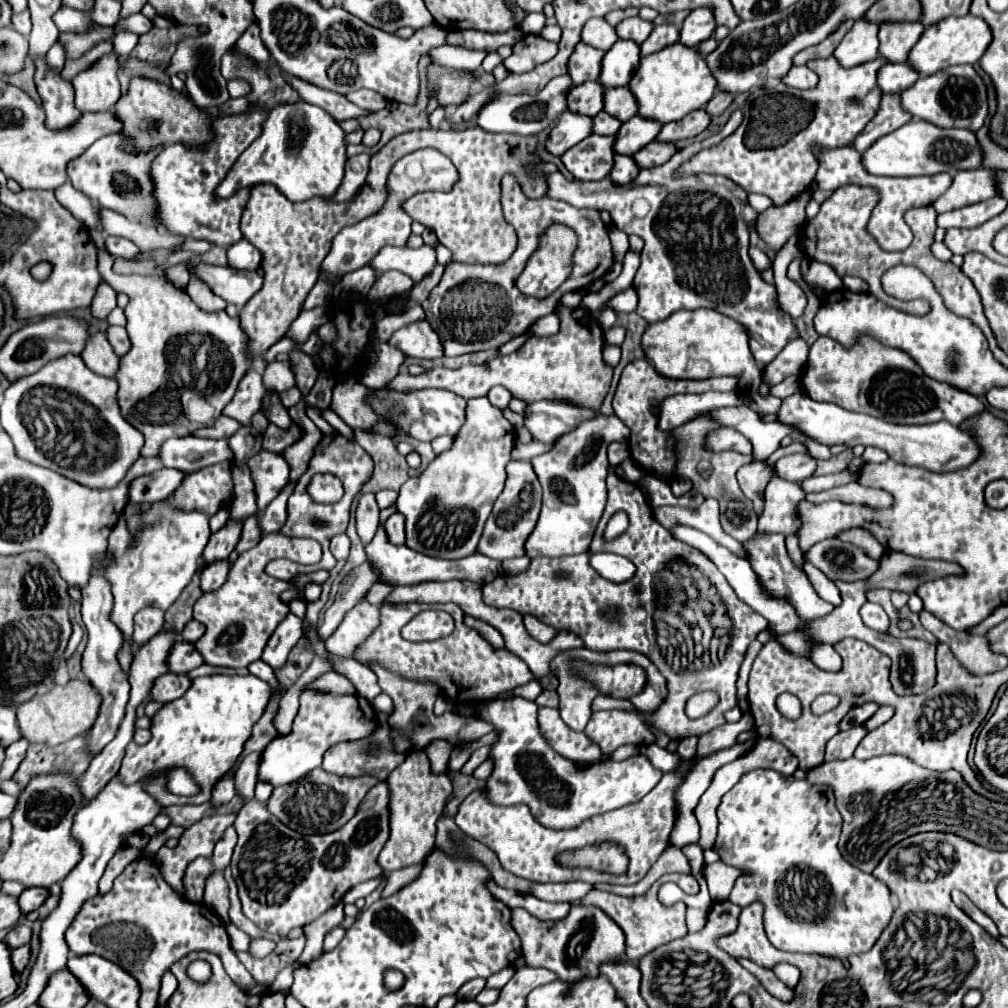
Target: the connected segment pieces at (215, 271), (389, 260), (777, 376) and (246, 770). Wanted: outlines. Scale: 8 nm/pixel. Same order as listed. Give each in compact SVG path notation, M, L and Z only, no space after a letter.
M188 263L188 271L190 275L200 277L212 293L236 307L244 307L246 301L262 287L262 275L256 271L238 271L234 267L210 263Z
M430 245L418 249L410 247L382 247L380 253L370 261L376 275L396 269L406 273L414 283L420 283L436 267L436 251Z
M798 337L794 341L790 341L782 353L764 367L764 383L768 387L784 381L786 377L798 373L804 363L806 363L806 357L808 357L808 345Z
M250 753L248 757L244 757L240 767L236 769L234 787L236 787L236 795L240 795L244 799L244 803L254 797L254 785L258 781L256 779L258 763L260 763L260 755L258 753Z

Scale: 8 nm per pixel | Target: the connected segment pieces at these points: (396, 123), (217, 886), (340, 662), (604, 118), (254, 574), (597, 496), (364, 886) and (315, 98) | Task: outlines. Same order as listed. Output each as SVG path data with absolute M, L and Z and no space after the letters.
M428 54L422 55L418 68L420 73L420 92L418 100L412 105L408 103L400 103L398 109L394 111L378 111L374 115L362 117L358 119L362 123L362 129L368 127L376 127L382 131L382 139L380 145L388 143L392 137L412 131L412 129L428 129L428 115L426 115L426 103L429 103L428 88L427 88L427 67L432 63L432 59Z
M214 873L210 875L210 879L206 879L206 889L204 889L204 905L210 907L210 911L214 911L214 915L218 915L224 923L228 923L228 907L230 907L230 899L228 899L228 883L224 879L222 873Z
M332 655L330 663L332 663L332 669L336 673L340 673L346 679L352 681L352 685L358 691L358 695L362 695L366 701L372 703L374 697L382 693L382 689L376 683L376 675L368 667L360 665L358 661L354 661L354 659L342 659L342 657L334 657Z
M600 111L596 117L594 117L594 135L614 135L618 131L622 123L610 115L606 115L604 111Z
M268 533L254 549L242 553L230 567L226 583L218 591L206 593L194 603L194 619L206 625L204 635L194 643L204 663L238 669L248 667L252 661L260 659L268 637L290 611L288 605L280 601L280 593L290 589L290 583L264 573L264 565L278 557L314 565L322 557L322 551L320 545L312 539L294 539L280 533Z
M598 415L562 435L548 453L532 459L534 471L544 489L544 501L538 527L534 527L526 545L530 559L576 555L588 549L606 507L606 475L610 465L606 459L606 447L608 443L624 441L626 437L630 437L630 429L626 429L616 415Z
M382 875L380 877L374 877L374 879L368 879L366 883L358 883L358 885L354 885L346 895L344 895L344 903L354 903L356 899L360 899L360 897L368 897L380 883L382 883Z
M288 77L288 83L300 93L300 97L312 105L318 105L322 107L324 111L328 111L336 121L340 119L354 119L354 117L360 117L360 115L366 115L366 111L362 111L360 107L356 107L354 103L350 103L344 95L338 95L334 91L326 91L326 89L320 89L312 83L306 83L302 79L296 79L296 77Z

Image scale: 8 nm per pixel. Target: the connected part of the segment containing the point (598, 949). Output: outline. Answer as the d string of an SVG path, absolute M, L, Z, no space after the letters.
M572 907L570 913L560 921L534 919L526 909L512 909L514 931L522 941L522 955L526 949L526 965L544 967L558 975L558 981L578 983L578 979L598 977L598 967L614 959L624 957L624 933L596 907Z

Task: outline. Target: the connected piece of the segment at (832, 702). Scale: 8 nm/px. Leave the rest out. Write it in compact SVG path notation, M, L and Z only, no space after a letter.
M820 695L820 697L814 699L814 703L812 703L812 713L814 713L814 715L822 715L822 713L834 709L834 707L838 705L838 701L840 701L840 699L838 699L836 695Z

